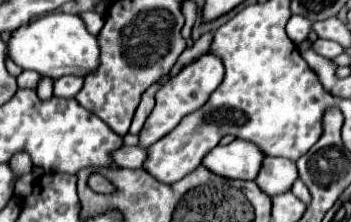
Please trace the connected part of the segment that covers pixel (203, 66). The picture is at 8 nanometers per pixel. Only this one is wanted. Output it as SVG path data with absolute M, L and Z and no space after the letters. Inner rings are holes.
M203 54L201 58L197 58L195 62L185 66L175 78L171 78L161 88L161 92L157 92L157 96L155 96L157 104L155 104L153 112L149 114L149 120L145 122L145 128L139 132L139 138L141 138L139 146L149 148L151 144L155 144L163 136L167 136L187 114L201 108L221 82L223 82L223 60L219 56Z

